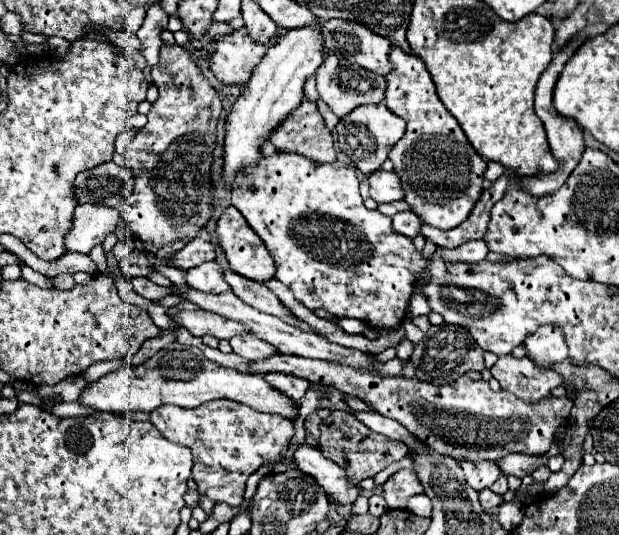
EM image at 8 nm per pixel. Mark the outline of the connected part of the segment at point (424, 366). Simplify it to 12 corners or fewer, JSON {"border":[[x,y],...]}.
{"border":[[431,326],[409,362],[419,380],[449,384],[485,368],[461,326]]}

